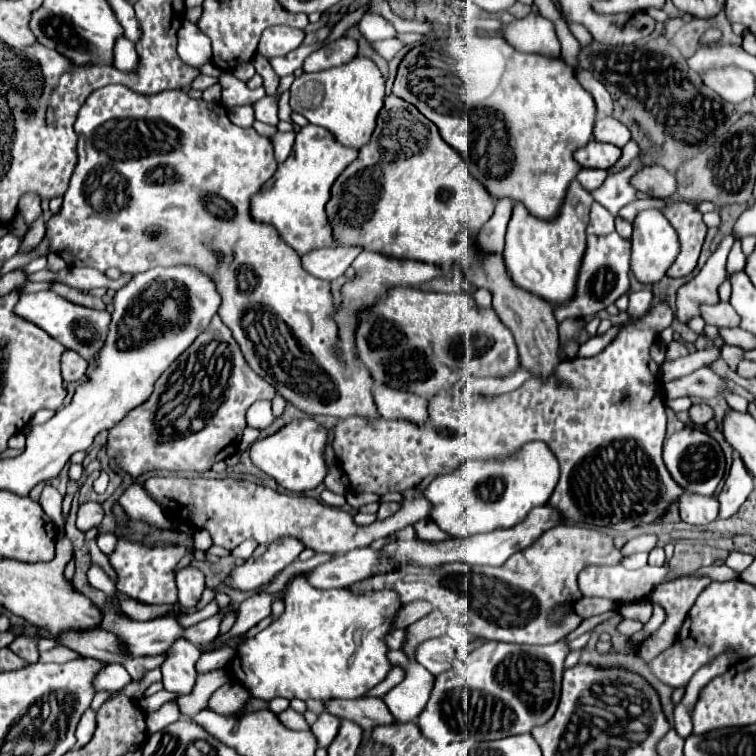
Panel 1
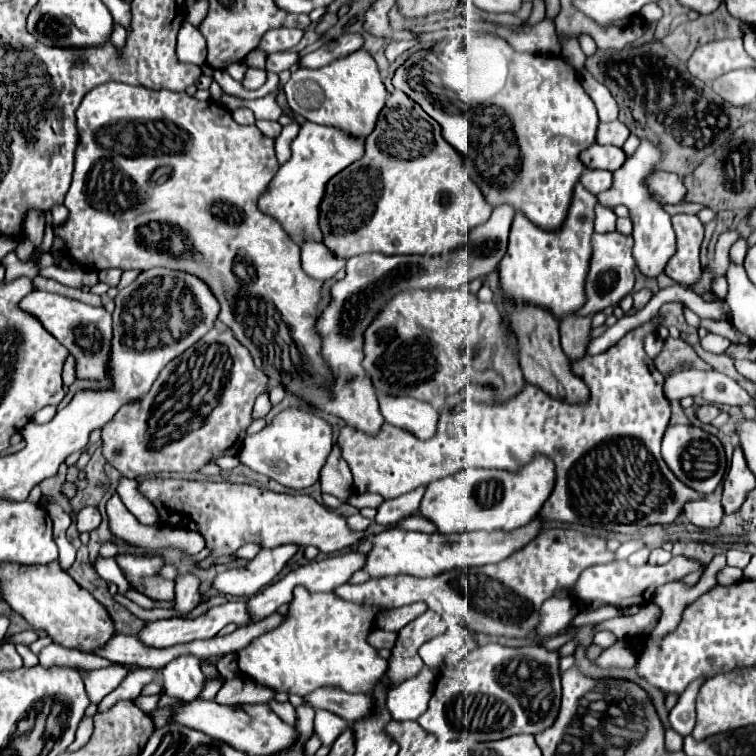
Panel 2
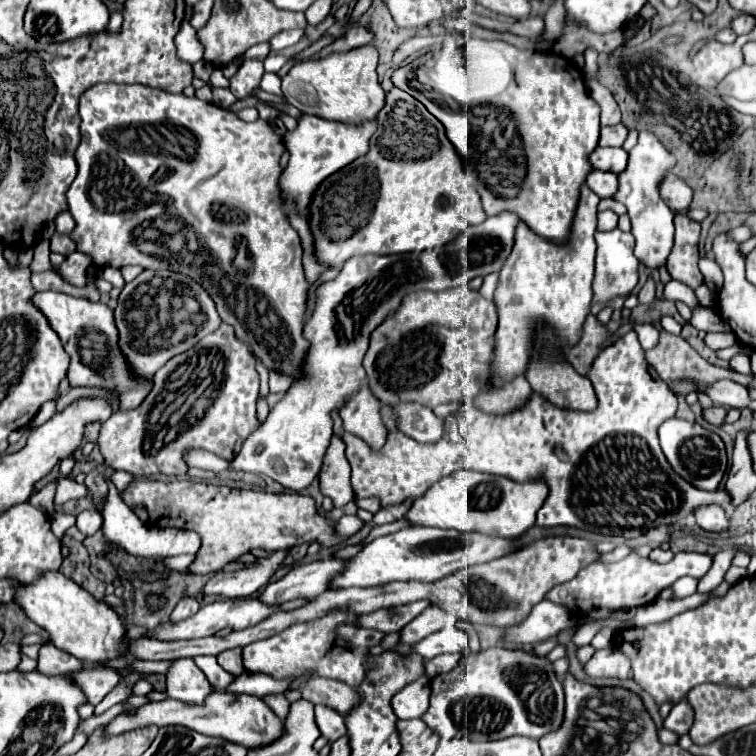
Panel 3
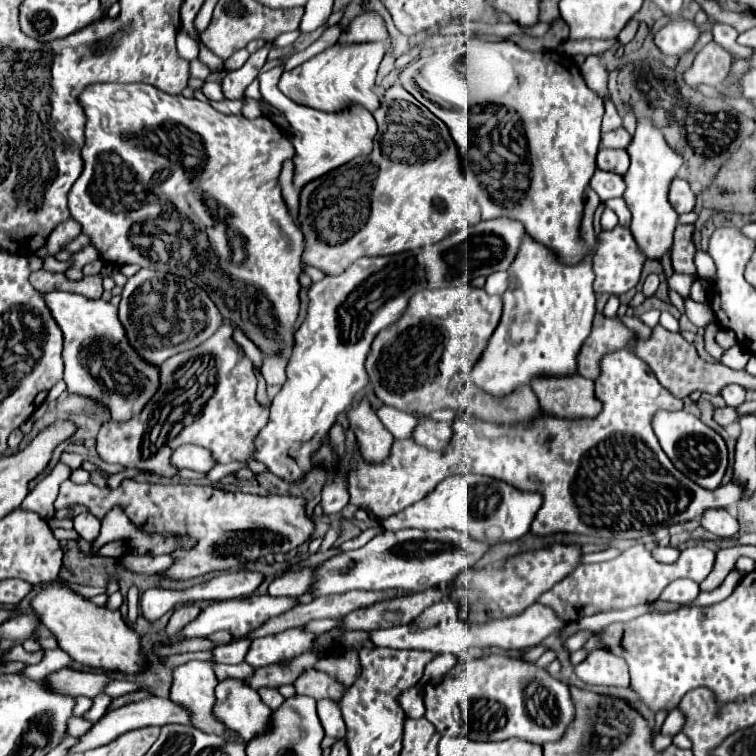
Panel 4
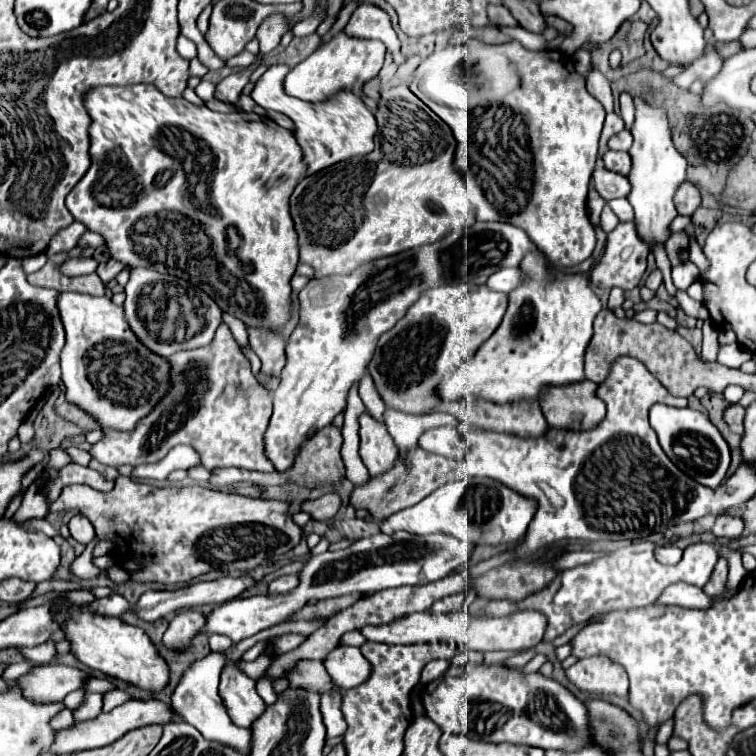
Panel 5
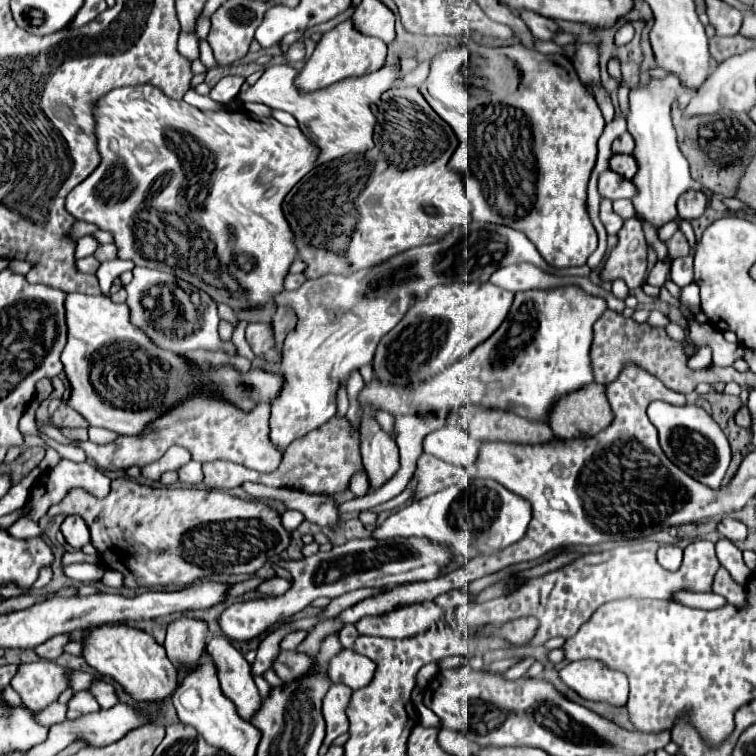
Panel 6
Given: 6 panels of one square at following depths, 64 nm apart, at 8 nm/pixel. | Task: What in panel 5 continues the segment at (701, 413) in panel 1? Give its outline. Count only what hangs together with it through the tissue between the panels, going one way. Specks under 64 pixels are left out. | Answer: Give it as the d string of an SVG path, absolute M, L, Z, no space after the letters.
M734 404L724 410L724 422L726 424L742 424L744 422L744 408L740 404Z

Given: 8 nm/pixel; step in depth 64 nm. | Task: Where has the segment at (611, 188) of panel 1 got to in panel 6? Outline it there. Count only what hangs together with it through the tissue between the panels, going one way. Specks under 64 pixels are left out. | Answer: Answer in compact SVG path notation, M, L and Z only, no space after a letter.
M670 76L670 80L650 80L644 88L630 90L628 132L636 142L632 156L638 162L638 174L634 174L632 178L634 186L638 186L638 194L632 198L632 204L638 218L650 222L656 230L678 216L676 200L682 192L686 192L688 188L702 190L702 186L690 178L688 160L678 148L676 132L670 118L670 106L680 88L682 84L678 82L678 78Z

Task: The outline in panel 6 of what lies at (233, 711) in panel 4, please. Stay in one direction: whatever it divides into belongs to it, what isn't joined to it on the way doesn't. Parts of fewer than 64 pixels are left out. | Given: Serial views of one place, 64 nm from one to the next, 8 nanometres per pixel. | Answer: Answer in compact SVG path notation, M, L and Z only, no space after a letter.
M212 636L206 642L206 648L208 658L218 666L218 674L222 674L222 692L234 702L238 716L250 722L262 704L250 674L250 664L226 636Z

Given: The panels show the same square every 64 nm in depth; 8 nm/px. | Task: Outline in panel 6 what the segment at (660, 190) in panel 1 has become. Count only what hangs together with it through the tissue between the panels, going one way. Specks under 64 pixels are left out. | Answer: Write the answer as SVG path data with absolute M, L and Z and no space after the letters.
M686 190L682 198L678 198L678 216L682 220L692 220L698 218L706 208L706 196L696 190Z

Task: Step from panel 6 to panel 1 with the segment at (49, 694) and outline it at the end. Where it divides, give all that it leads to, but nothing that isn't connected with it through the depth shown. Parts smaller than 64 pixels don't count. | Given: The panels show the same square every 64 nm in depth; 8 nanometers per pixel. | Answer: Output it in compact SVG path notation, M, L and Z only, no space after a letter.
M110 664L106 666L96 678L94 678L94 688L96 692L100 690L122 690L122 686L126 686L126 682L130 682L130 674L126 672L126 668L122 668L120 664Z

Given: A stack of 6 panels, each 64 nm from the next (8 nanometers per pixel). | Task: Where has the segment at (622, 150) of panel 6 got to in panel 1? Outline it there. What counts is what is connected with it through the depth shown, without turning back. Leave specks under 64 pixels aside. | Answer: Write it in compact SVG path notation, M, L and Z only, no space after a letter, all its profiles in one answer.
M604 118L596 120L594 124L594 140L598 142L608 142L618 148L622 148L630 140L630 130L618 122L616 118Z

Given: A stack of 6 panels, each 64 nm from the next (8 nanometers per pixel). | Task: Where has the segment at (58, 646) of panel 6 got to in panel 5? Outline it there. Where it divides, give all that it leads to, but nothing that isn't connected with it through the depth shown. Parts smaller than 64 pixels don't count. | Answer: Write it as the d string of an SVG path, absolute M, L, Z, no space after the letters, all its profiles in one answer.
M48 640L48 642L42 644L42 646L36 646L36 648L18 648L18 650L20 650L20 654L22 654L26 660L30 660L30 662L34 662L34 664L48 664L48 660L52 660L52 656L56 654L52 640Z

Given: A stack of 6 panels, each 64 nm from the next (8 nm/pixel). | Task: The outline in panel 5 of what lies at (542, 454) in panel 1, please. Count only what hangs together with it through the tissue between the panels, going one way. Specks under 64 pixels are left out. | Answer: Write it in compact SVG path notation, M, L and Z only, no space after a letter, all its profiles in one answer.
M464 478L440 486L416 506L392 514L380 522L380 530L384 534L394 534L398 530L412 534L446 532L462 540L472 540L474 544L508 544L524 538L534 510L534 498L526 498L502 482L492 478Z

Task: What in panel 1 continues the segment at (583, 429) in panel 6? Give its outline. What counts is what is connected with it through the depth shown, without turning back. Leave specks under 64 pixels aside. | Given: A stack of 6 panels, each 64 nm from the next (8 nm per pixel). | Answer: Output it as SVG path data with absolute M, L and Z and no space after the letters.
M388 96L384 100L384 108L380 110L378 114L378 124L376 124L376 130L370 138L370 144L366 144L364 148L360 148L358 152L358 158L354 162L350 162L350 166L340 174L340 178L336 180L336 184L332 186L332 198L330 202L326 204L326 214L330 218L330 224L332 224L332 230L334 230L334 238L340 246L352 246L352 244L358 244L362 246L364 250L372 250L372 252L382 252L384 256L394 256L394 258L400 258L400 260L418 260L418 262L430 262L434 266L459 266L461 269L474 269L474 286L476 288L486 288L490 290L492 294L492 308L494 312L498 314L498 318L502 320L504 326L510 328L510 332L514 334L514 340L516 340L516 346L518 346L518 356L520 356L520 364L524 368L528 368L536 378L546 378L554 372L556 364L560 362L558 358L558 348L560 348L560 342L558 342L558 322L554 320L554 312L552 312L552 306L550 302L542 302L542 298L538 296L532 296L532 294L526 294L526 290L518 290L518 286L514 286L514 282L510 282L510 276L506 274L506 264L504 264L502 254L483 254L478 248L476 250L476 236L478 236L478 230L490 220L492 212L494 212L494 206L496 206L496 198L490 198L490 194L486 194L486 188L470 174L464 158L460 156L460 152L456 152L452 146L448 146L442 136L438 134L438 128L424 116L416 110L416 106L404 102L402 98L396 98L396 96Z

